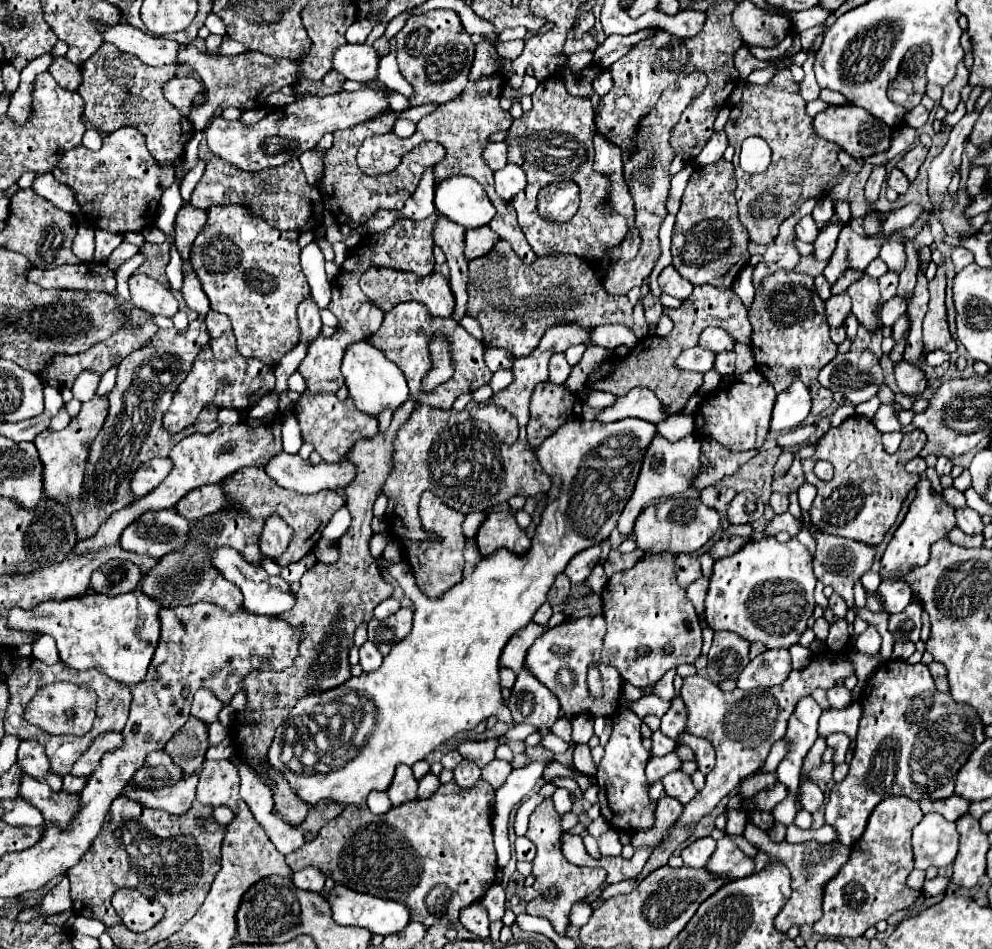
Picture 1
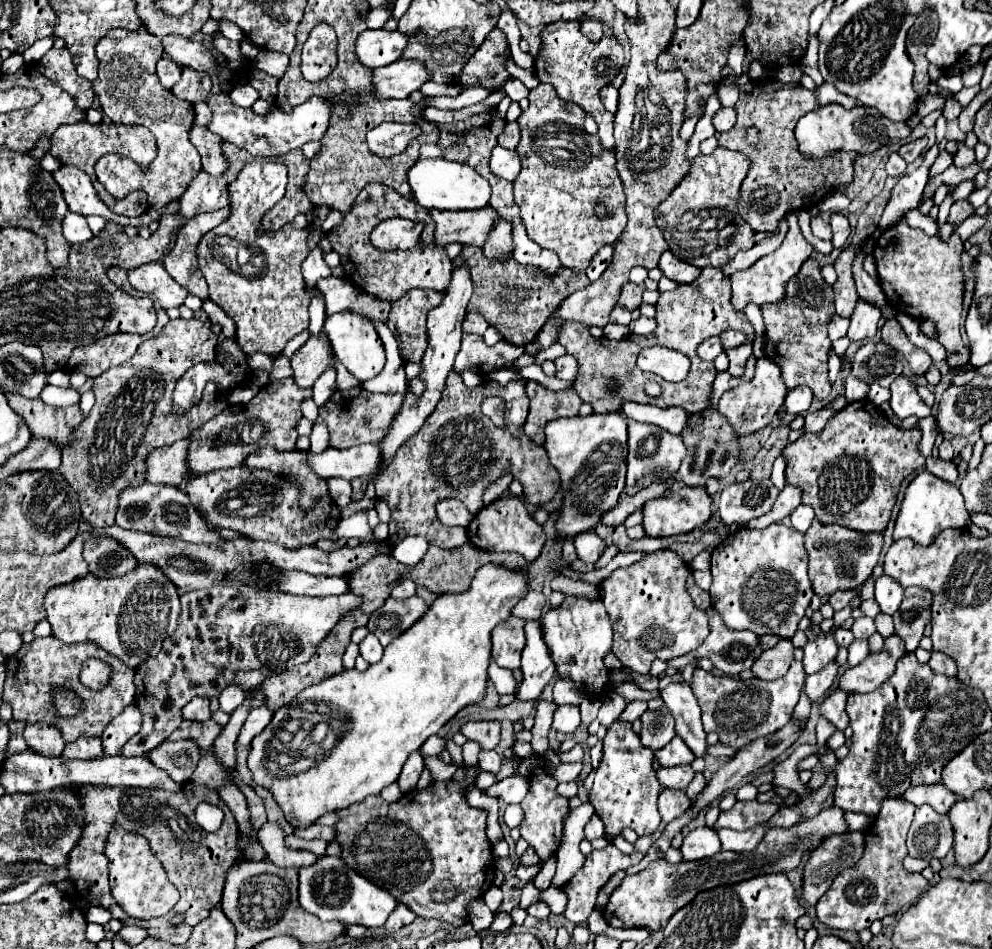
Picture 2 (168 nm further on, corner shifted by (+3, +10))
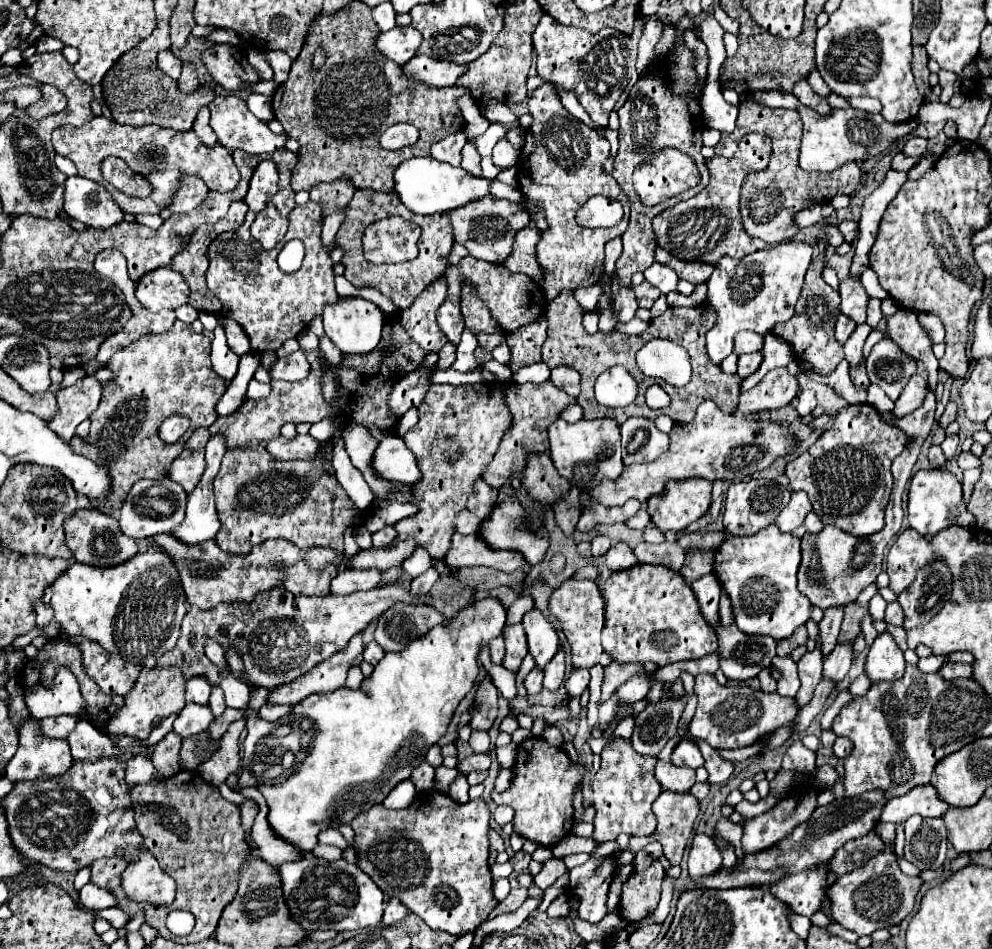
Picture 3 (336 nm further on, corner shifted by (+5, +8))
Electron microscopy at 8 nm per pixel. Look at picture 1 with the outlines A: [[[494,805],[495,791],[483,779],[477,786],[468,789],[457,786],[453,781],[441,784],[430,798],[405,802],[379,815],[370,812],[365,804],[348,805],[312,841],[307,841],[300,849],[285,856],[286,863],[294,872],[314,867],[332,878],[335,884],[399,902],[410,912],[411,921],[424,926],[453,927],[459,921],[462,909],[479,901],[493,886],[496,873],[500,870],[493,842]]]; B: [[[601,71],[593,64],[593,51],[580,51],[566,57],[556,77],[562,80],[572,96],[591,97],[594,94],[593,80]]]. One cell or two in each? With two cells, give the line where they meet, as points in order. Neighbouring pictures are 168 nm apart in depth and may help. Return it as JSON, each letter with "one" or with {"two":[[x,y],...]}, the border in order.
{"A":"one","B":{"two":[[563,64],[574,72],[586,67],[590,63],[592,64]]}}

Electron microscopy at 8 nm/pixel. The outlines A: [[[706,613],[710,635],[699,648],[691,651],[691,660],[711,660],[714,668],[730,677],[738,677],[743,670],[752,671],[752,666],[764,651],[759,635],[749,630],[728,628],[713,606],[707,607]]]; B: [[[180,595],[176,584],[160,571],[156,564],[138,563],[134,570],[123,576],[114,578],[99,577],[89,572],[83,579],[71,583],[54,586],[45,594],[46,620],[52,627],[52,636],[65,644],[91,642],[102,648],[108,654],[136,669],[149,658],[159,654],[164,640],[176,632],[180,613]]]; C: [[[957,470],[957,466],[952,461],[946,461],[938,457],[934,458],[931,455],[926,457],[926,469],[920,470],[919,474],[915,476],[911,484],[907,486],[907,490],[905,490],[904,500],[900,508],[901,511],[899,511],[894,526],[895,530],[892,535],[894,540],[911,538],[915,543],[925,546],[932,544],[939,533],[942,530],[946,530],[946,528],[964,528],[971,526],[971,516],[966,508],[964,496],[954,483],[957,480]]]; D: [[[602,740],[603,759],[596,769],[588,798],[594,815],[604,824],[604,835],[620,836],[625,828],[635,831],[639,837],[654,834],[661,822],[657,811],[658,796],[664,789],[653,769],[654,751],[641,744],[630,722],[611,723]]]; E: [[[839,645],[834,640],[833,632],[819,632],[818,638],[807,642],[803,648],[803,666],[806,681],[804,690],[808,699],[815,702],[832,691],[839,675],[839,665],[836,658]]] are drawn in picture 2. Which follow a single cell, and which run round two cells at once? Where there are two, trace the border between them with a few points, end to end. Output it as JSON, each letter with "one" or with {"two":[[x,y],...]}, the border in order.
{"A":"one","B":"one","C":{"two":[[926,469],[941,479],[954,483]]},"D":"one","E":{"two":[[833,660],[831,659],[806,678]]}}

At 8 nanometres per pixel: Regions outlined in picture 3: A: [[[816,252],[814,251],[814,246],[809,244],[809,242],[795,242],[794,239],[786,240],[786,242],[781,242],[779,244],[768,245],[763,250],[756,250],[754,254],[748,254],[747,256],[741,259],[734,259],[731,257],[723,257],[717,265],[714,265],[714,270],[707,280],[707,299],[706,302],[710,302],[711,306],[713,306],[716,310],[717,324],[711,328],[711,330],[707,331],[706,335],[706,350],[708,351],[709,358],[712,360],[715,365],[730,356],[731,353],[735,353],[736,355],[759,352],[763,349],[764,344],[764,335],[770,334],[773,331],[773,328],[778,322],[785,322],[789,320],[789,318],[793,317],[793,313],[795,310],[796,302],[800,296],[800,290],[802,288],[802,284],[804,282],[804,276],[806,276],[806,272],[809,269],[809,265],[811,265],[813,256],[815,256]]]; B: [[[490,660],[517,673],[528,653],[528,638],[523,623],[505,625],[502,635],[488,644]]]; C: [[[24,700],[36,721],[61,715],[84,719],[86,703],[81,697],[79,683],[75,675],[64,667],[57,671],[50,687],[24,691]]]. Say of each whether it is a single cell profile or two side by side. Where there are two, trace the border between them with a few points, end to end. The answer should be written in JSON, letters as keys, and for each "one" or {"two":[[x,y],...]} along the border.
{"A":{"two":[[762,336],[756,331],[741,330],[733,338],[732,352]]},"B":{"two":[[502,635],[504,649],[501,660],[502,664]]},"C":"one"}

